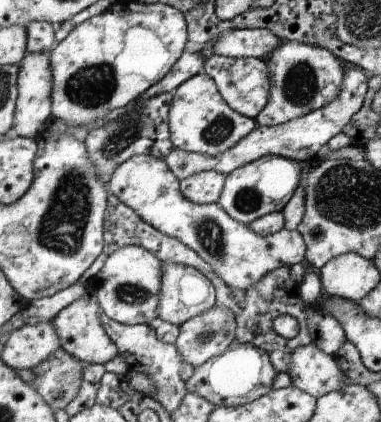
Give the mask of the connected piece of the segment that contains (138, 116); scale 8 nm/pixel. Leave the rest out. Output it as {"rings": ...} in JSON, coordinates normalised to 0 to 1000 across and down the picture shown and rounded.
{"rings":[[[446,218],[362,239],[357,254],[341,268],[315,273],[304,287],[283,287],[278,296],[265,296],[262,306],[247,306],[236,315],[236,325],[220,332],[228,341],[231,367],[257,400],[257,415],[281,436],[299,419],[299,410],[304,410],[315,389],[333,384],[344,372],[402,367],[425,377],[441,372],[462,351],[451,339],[444,275],[457,230],[459,218]]]}

